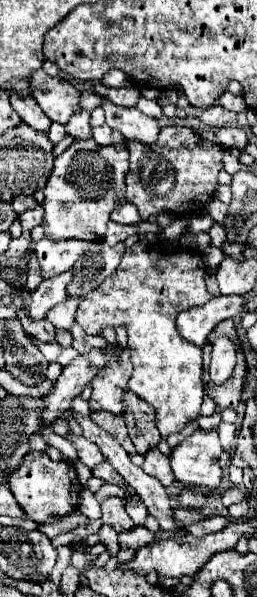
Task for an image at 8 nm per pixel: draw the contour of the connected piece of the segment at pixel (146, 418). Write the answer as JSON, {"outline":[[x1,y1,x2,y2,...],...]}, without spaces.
{"outline":[[127,392,125,396,125,412,123,412,129,428,129,436,141,456,145,456,151,448,155,448,161,440,161,434,155,424,155,408,151,408,145,400]]}

